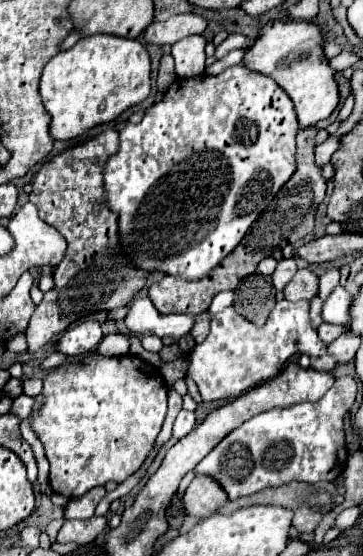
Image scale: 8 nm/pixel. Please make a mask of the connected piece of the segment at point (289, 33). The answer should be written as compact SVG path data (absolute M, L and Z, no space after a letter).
M268 21L254 45L246 49L242 65L254 73L272 77L292 99L302 129L316 125L322 119L328 119L340 101L338 83L334 79L336 71L330 67L324 57L324 35L322 29L314 23L304 21Z

